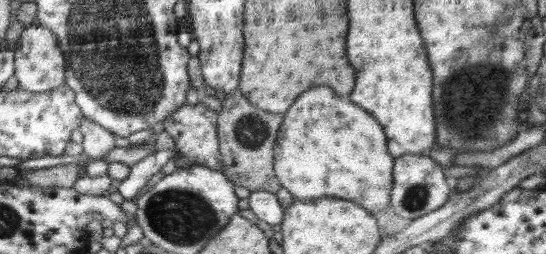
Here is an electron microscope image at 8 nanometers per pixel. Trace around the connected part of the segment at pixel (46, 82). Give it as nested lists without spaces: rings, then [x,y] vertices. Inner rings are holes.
[[[42,25],[25,28],[19,42],[16,77],[19,85],[31,92],[47,92],[67,83],[69,59],[60,45],[60,36],[54,30]]]

